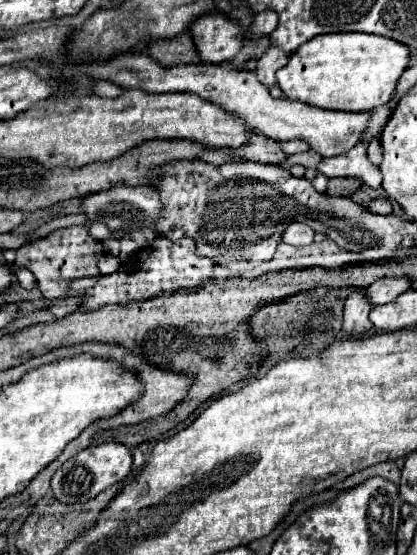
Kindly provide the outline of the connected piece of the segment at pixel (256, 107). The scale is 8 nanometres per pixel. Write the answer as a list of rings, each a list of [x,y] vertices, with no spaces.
[[[142,53],[142,57],[118,57],[110,65],[88,65],[82,69],[90,77],[108,79],[122,89],[142,89],[148,93],[194,93],[214,105],[230,111],[234,117],[242,119],[256,133],[276,139],[276,141],[306,141],[322,157],[334,157],[350,151],[366,131],[372,113],[344,113],[344,111],[322,111],[300,101],[292,99],[274,99],[266,85],[260,85],[254,71],[248,69],[226,69],[218,63],[200,63],[200,65],[174,65],[162,67],[154,59]]]

